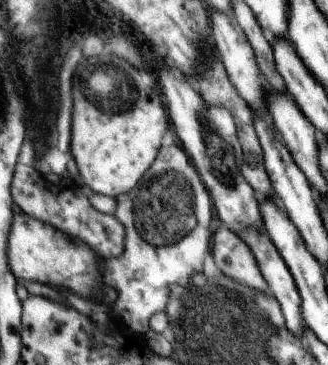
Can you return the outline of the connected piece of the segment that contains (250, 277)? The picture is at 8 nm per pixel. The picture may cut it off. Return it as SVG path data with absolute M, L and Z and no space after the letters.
M224 225L214 231L212 257L216 267L228 277L234 277L236 283L242 283L270 297L270 289L262 278L252 251L241 238Z

